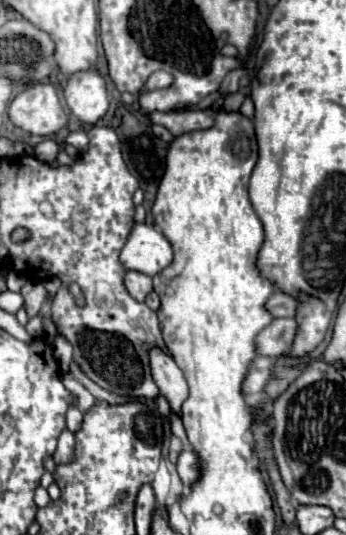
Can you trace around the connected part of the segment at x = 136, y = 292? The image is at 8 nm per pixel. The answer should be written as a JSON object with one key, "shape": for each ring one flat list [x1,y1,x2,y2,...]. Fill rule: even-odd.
{"shape":[[130,270,126,272,126,288,138,302,144,302,146,296,152,292,152,278]]}

